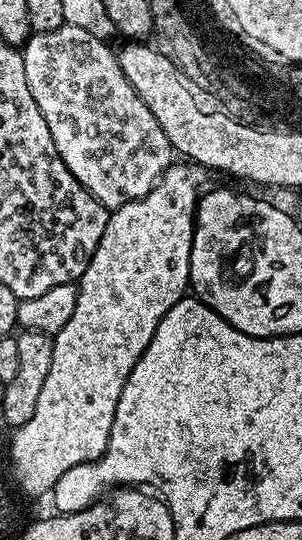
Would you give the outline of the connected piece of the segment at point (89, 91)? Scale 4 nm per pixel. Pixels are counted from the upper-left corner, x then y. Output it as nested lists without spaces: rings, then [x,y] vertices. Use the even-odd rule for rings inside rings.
[[[65,22],[59,29],[39,31],[30,34],[29,38],[25,40],[23,44],[23,73],[27,73],[27,89],[31,89],[31,97],[35,97],[35,105],[39,105],[39,113],[43,113],[43,121],[47,121],[47,129],[51,129],[51,141],[55,141],[55,149],[59,149],[59,157],[63,157],[63,165],[67,165],[67,169],[77,178],[79,185],[83,185],[83,189],[90,191],[104,207],[116,209],[131,201],[143,198],[157,184],[161,174],[171,166],[175,152],[172,145],[168,143],[167,134],[163,133],[159,122],[152,116],[150,109],[140,100],[135,89],[124,76],[114,48],[111,49],[109,46],[110,44],[106,40],[87,33],[87,29],[79,29],[75,25]]]

